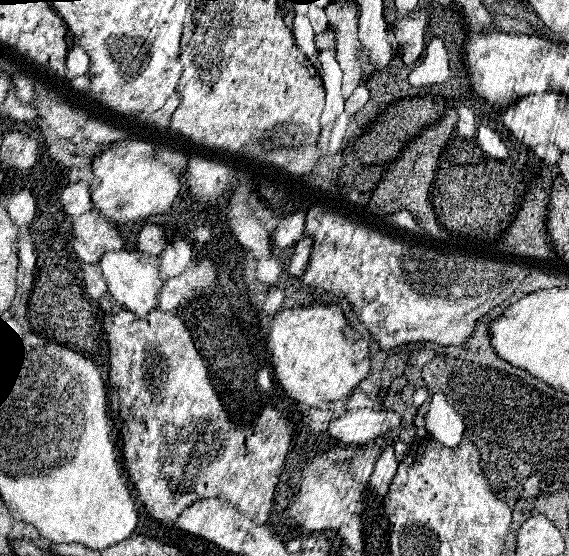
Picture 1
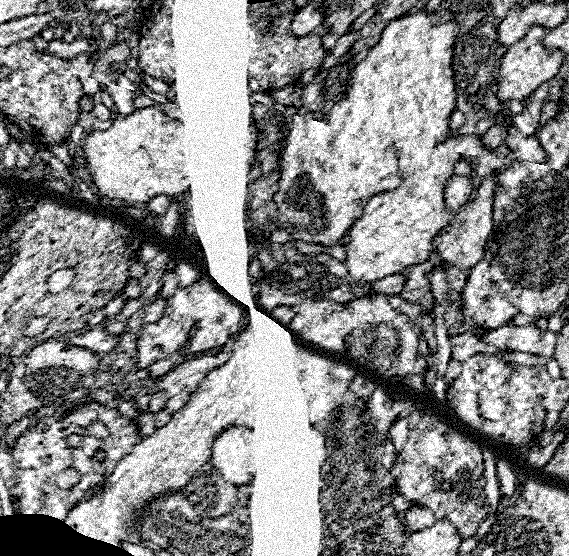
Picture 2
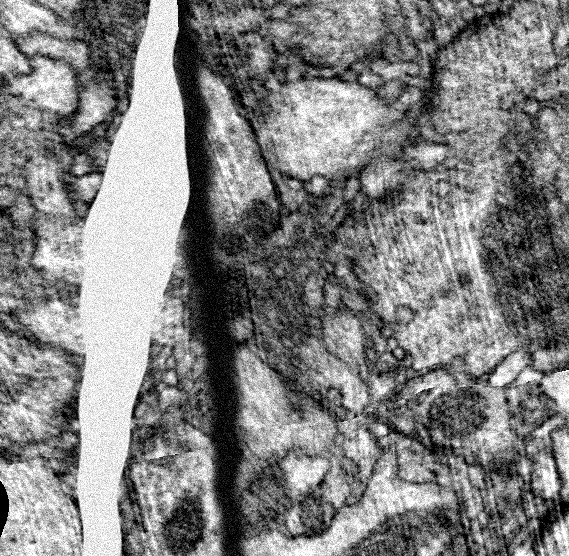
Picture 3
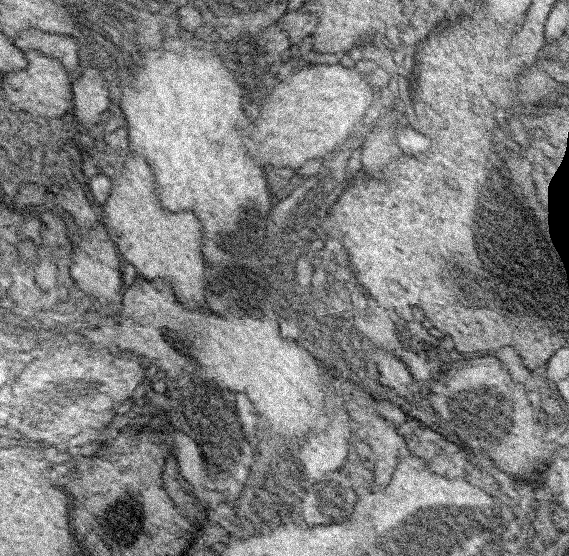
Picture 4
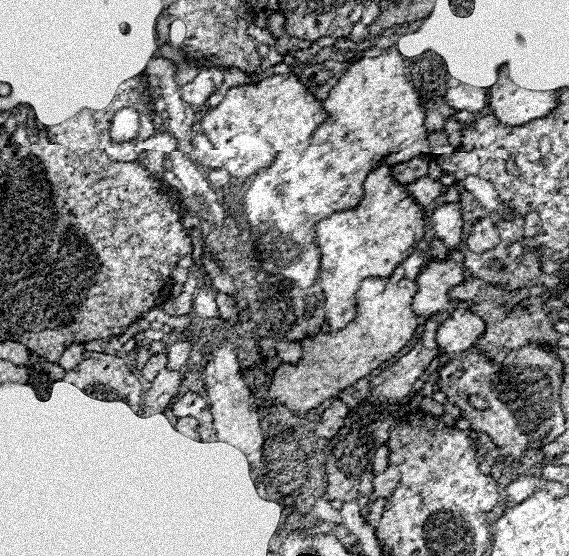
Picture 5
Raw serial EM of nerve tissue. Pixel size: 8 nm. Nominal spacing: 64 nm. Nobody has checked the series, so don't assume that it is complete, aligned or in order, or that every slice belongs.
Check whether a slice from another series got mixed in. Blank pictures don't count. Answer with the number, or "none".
1

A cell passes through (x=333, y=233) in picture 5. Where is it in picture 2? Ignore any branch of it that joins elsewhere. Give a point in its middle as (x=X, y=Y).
(x=394, y=234)

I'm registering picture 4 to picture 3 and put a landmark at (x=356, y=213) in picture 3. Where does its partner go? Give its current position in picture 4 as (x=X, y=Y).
(x=355, y=190)

